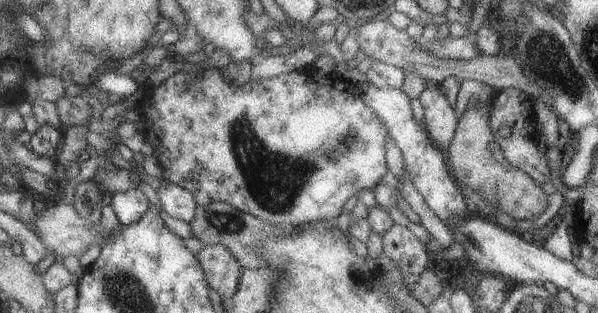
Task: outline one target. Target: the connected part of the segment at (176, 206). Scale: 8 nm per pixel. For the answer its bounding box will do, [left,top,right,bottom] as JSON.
[156,182,199,224]

